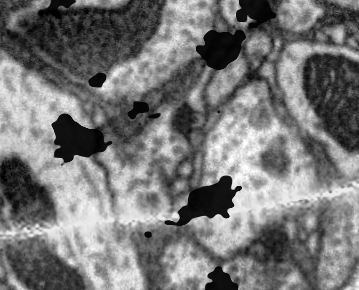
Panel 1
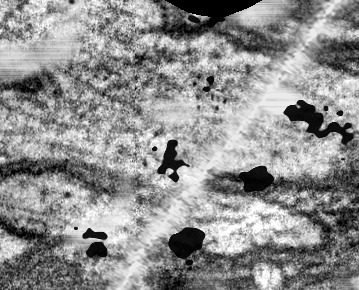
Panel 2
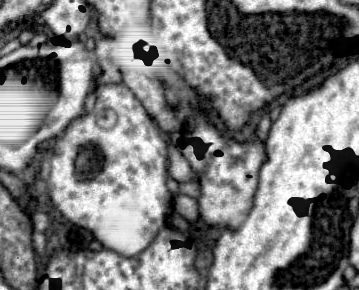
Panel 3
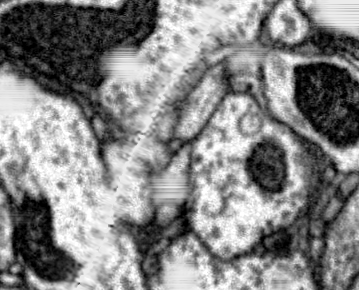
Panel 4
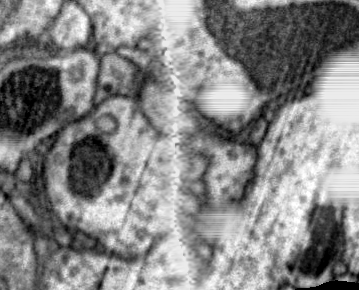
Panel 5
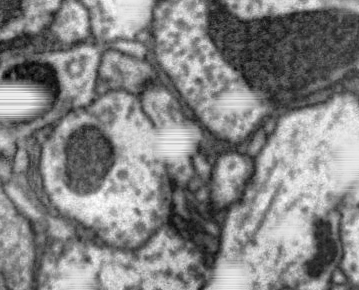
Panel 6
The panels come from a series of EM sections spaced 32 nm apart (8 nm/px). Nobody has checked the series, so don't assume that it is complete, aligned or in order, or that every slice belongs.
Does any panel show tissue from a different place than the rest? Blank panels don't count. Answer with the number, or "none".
2

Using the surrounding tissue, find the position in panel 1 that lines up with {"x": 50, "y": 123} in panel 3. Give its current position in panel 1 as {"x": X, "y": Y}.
{"x": 315, "y": 122}

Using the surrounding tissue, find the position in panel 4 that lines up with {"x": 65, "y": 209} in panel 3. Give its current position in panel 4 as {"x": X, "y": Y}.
{"x": 290, "y": 215}

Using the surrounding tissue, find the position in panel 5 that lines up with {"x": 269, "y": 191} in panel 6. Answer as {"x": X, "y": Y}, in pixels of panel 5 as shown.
{"x": 268, "y": 184}

